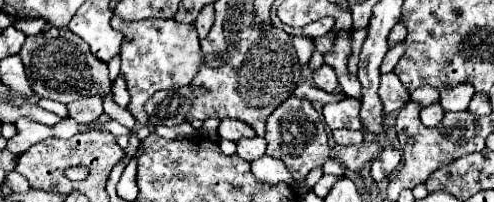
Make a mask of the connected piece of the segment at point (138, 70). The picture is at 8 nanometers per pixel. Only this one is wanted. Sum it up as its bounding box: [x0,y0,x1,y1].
[111,17,223,131]

